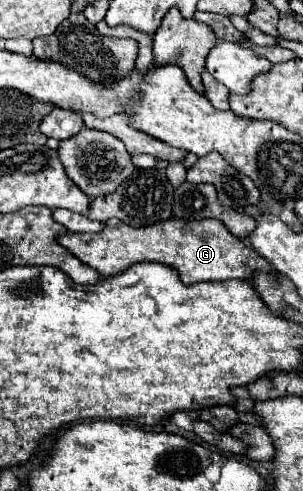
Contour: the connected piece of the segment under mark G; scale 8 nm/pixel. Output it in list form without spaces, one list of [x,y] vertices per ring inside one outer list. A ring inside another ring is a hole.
[[[169,218],[165,222],[157,222],[145,228],[133,228],[119,220],[107,220],[101,232],[97,234],[61,234],[57,242],[67,248],[73,256],[77,256],[83,264],[93,266],[103,278],[119,274],[135,262],[151,260],[163,262],[179,270],[183,282],[193,284],[197,280],[251,280],[255,270],[269,272],[273,266],[261,258],[251,246],[245,246],[241,238],[233,236],[223,222],[219,220],[179,220]]]

